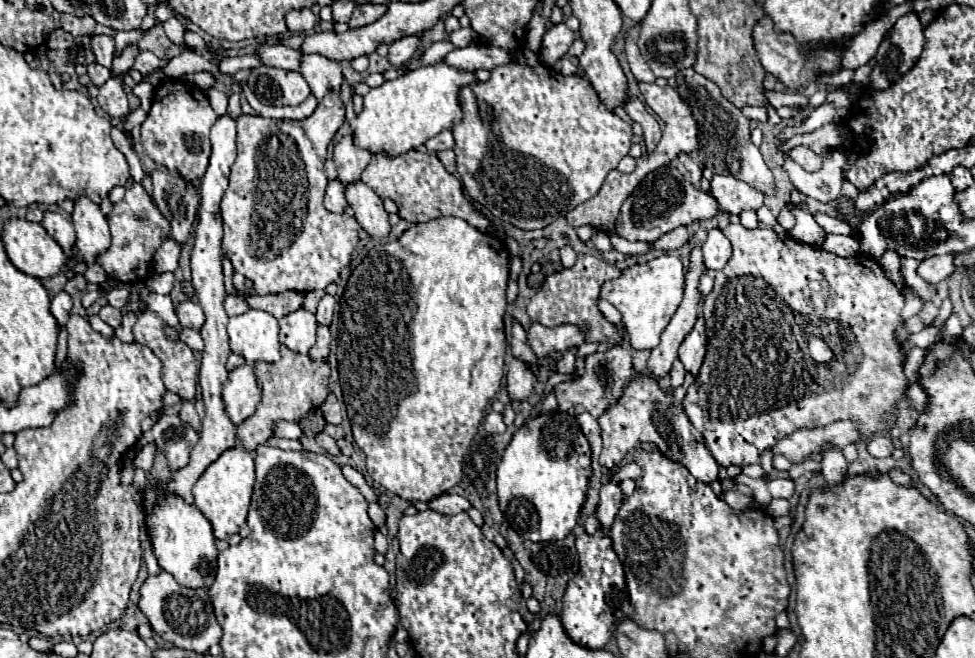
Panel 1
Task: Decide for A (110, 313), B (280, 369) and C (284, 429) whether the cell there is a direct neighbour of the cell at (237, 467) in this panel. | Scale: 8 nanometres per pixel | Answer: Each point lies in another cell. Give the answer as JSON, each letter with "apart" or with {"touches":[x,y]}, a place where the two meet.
{"A":"apart","B":{"touches":[245,449]},"C":"apart"}

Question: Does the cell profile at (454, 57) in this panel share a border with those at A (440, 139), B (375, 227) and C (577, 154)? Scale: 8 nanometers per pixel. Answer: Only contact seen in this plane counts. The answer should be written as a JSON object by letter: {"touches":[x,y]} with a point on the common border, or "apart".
{"A":"apart","B":"apart","C":{"touches":[501,65]}}

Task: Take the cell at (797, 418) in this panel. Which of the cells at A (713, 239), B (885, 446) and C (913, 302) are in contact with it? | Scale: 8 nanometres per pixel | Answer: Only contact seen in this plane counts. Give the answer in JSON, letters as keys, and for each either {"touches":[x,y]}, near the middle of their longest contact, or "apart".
{"A":{"touches":[730,253]},"B":{"touches":[874,435]},"C":{"touches":[903,308]}}

